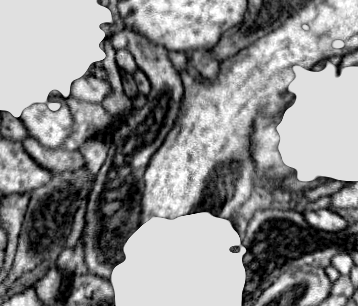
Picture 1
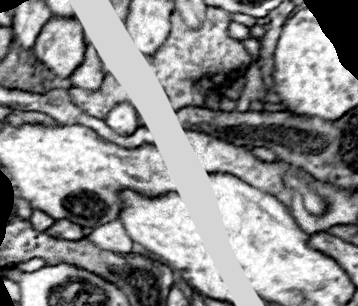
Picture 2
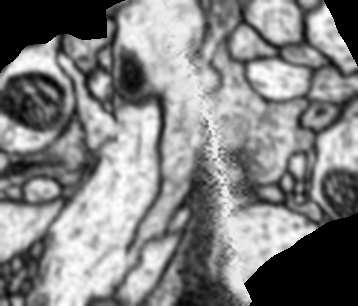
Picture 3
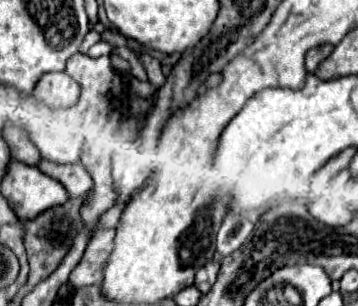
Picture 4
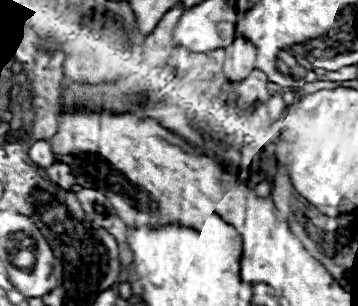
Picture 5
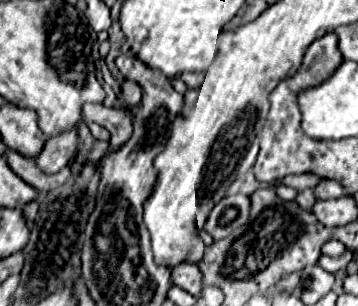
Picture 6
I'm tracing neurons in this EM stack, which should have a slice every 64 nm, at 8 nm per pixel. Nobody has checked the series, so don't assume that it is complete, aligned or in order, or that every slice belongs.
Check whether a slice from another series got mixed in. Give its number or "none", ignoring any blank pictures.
none

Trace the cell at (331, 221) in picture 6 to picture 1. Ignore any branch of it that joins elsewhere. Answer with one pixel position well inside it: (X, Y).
(326, 220)

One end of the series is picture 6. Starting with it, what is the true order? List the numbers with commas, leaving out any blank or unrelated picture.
6, 1, 5, 4, 2, 3

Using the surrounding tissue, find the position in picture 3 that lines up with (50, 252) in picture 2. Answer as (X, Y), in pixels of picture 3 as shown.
(80, 73)

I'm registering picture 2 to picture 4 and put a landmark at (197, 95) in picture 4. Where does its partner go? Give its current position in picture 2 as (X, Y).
(247, 143)

